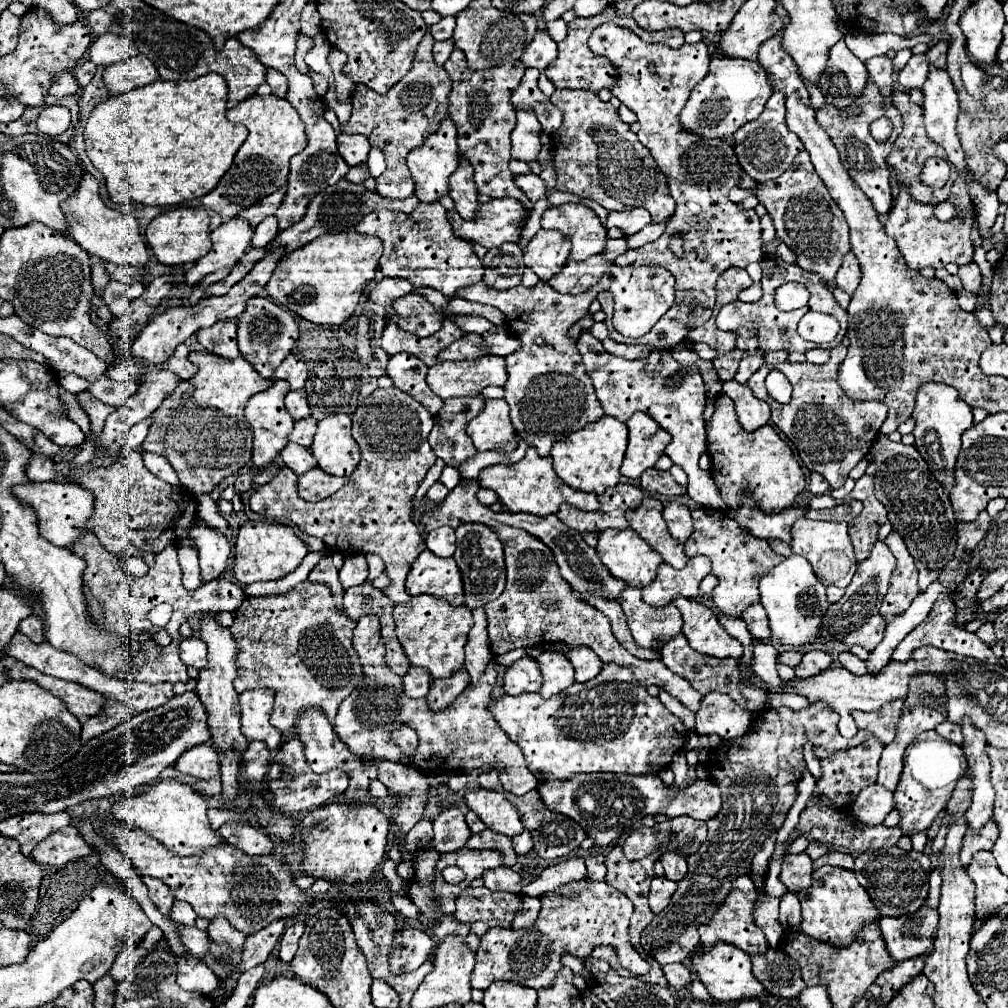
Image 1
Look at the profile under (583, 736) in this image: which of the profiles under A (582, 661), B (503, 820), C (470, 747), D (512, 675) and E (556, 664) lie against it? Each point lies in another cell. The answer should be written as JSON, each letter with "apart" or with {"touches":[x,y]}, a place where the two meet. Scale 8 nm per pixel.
{"A":{"touches":[592,678]},"B":"apart","C":{"touches":[512,740]},"D":{"touches":[522,692]},"E":{"touches":[554,694]}}

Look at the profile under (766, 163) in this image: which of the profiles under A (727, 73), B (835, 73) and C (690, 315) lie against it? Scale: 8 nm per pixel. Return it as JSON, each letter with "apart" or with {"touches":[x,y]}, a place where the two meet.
{"A":{"touches":[756,118]},"B":"apart","C":{"touches":[737,158]}}

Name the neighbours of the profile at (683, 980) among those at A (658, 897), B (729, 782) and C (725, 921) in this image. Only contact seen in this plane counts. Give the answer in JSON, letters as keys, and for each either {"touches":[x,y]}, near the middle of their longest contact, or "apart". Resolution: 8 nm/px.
{"A":"apart","B":{"touches":[676,962]},"C":"apart"}

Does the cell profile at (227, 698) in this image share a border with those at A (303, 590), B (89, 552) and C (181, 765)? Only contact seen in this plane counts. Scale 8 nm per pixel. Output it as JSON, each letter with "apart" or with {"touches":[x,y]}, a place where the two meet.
{"A":{"touches":[235,661]},"B":{"touches":[211,611]},"C":{"touches":[213,745]}}

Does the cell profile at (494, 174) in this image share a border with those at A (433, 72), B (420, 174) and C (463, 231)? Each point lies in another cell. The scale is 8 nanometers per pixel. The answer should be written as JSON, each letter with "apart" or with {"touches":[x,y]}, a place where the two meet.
{"A":{"touches":[451,88]},"B":{"touches":[456,135]},"C":{"touches":[512,199]}}

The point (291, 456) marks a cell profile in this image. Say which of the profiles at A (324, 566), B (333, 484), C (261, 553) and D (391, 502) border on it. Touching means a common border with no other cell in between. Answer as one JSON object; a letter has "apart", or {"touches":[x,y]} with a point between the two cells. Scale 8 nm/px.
{"A":"apart","B":{"touches":[307,471]},"C":"apart","D":{"touches":[290,468]}}

